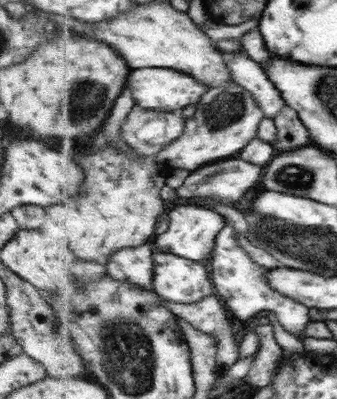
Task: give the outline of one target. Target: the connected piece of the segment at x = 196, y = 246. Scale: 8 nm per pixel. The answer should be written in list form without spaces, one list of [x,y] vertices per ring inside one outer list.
[[[179,206],[171,214],[171,228],[161,233],[153,243],[155,249],[166,253],[179,254],[191,260],[205,260],[212,258],[212,252],[216,249],[216,240],[220,232],[225,228],[223,214],[203,208],[203,206]]]

